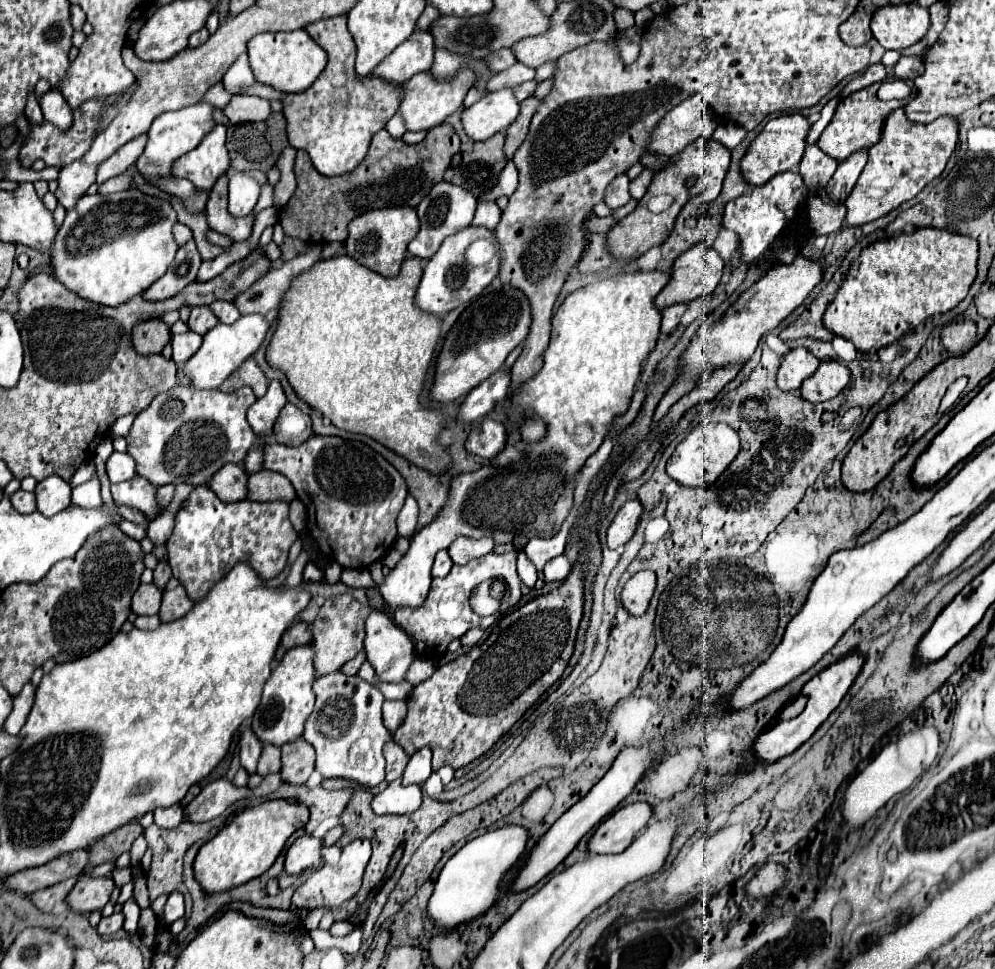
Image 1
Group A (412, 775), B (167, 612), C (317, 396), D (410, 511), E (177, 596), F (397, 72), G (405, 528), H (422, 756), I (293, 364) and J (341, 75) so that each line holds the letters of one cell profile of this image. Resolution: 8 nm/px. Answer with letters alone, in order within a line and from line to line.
A H
B E
C I
D G
F
J

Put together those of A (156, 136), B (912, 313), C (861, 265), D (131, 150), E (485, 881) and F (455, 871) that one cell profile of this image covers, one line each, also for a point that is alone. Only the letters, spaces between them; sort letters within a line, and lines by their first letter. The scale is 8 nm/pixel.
A
B C
D
E F

